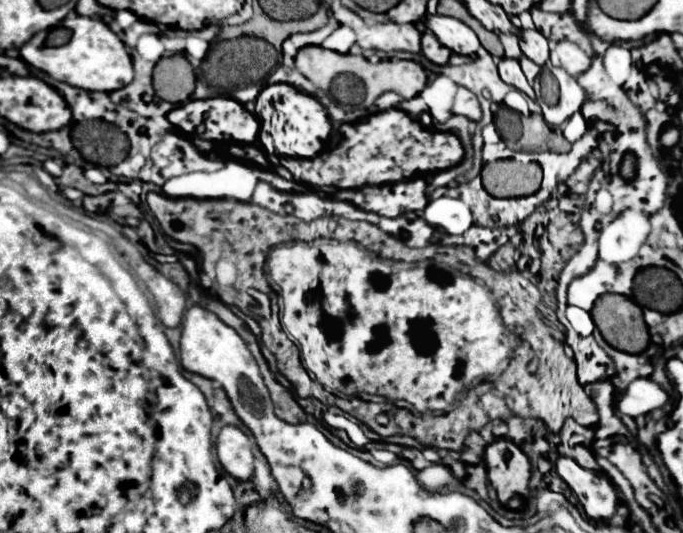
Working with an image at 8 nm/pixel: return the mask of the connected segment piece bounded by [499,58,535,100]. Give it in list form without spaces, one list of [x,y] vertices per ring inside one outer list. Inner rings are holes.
[[[503,58],[501,64],[499,64],[499,74],[501,74],[501,78],[503,78],[507,84],[515,86],[517,90],[521,90],[523,94],[527,94],[529,98],[535,100],[535,92],[533,92],[531,84],[527,82],[527,78],[525,78],[525,74],[523,74],[523,70],[521,70],[521,66],[519,66],[517,60]]]

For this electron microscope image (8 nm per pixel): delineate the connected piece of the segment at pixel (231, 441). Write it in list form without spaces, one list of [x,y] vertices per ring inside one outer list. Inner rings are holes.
[[[223,426],[217,436],[217,456],[223,468],[237,480],[249,480],[253,474],[253,452],[249,436],[237,426]]]

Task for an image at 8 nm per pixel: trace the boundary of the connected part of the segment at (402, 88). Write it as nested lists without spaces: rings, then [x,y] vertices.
[[[321,46],[301,48],[295,56],[295,66],[305,78],[309,78],[323,92],[327,92],[327,96],[331,96],[335,102],[357,106],[357,108],[369,108],[381,94],[389,91],[397,92],[403,98],[413,98],[425,88],[427,82],[427,74],[423,66],[415,60],[389,58],[374,63],[363,56],[337,54]]]

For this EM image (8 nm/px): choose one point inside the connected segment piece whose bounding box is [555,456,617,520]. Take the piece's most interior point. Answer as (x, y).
(599, 499)

